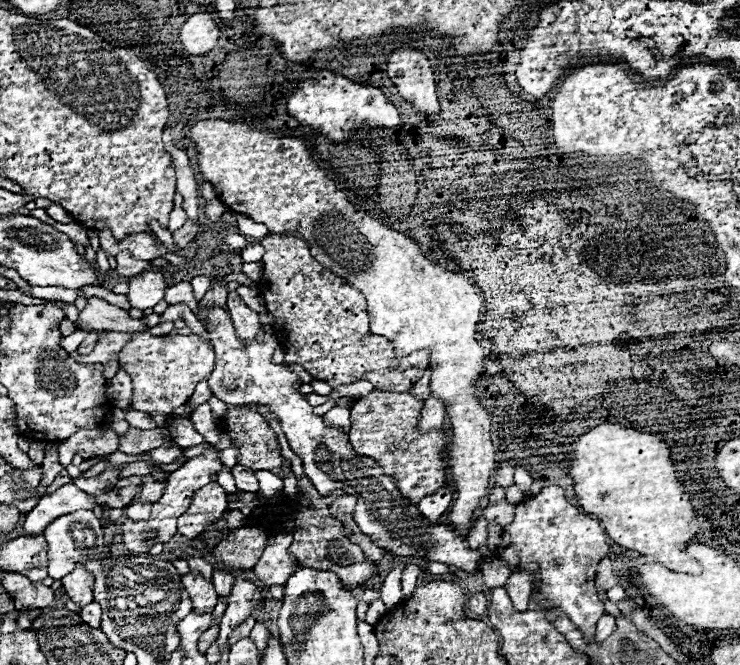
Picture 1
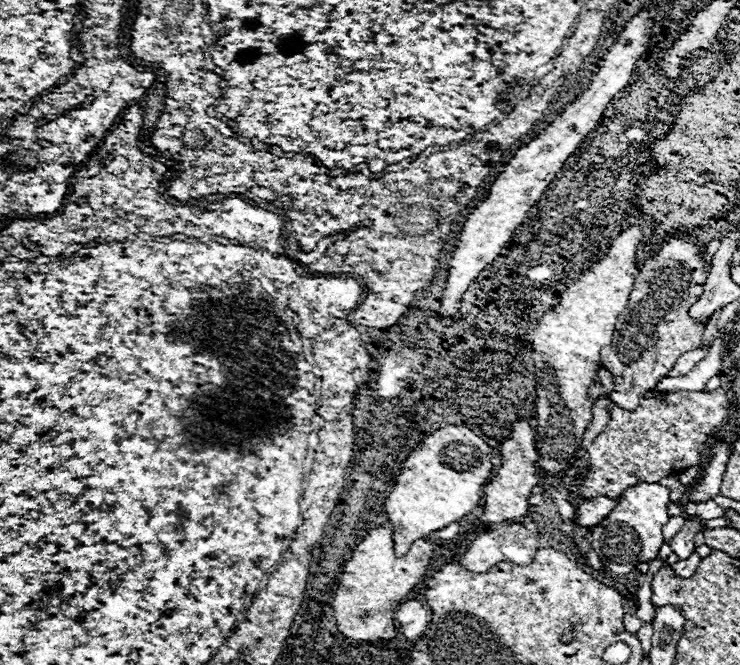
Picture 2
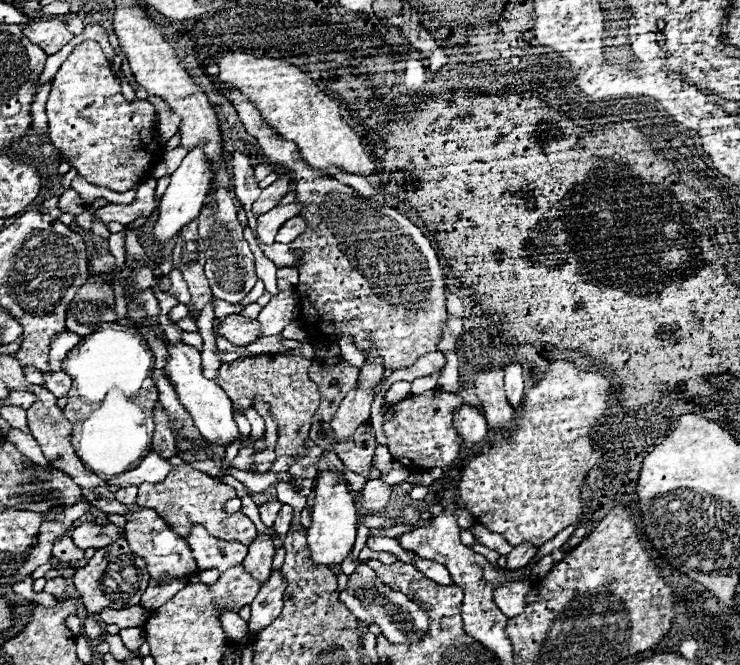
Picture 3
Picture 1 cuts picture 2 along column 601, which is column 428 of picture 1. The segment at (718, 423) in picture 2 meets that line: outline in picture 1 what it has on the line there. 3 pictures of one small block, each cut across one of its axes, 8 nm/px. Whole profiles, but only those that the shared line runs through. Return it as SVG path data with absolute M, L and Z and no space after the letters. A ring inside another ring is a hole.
M374 390L368 396L360 398L352 408L352 426L350 426L350 444L358 454L374 458L396 482L396 488L402 498L418 504L418 500L432 496L446 482L446 456L444 448L450 444L450 430L432 430L420 434L416 428L420 410L424 402L410 394L392 394Z

